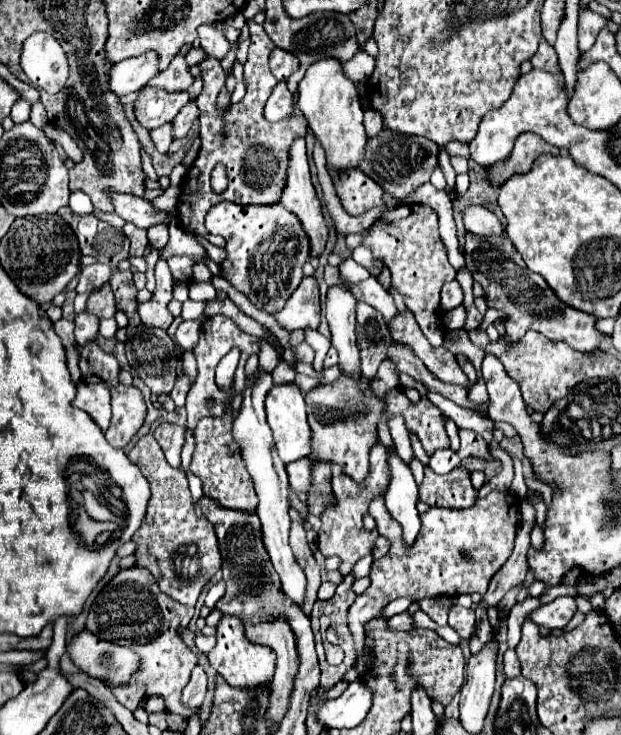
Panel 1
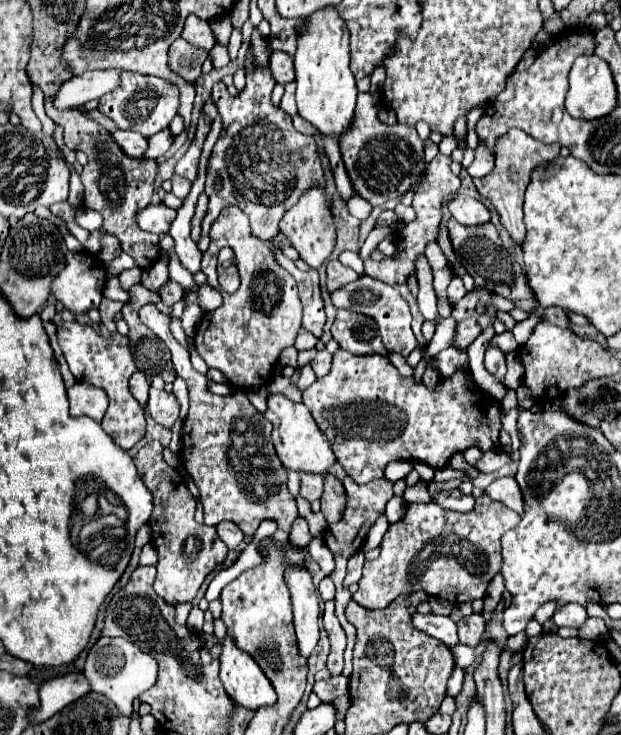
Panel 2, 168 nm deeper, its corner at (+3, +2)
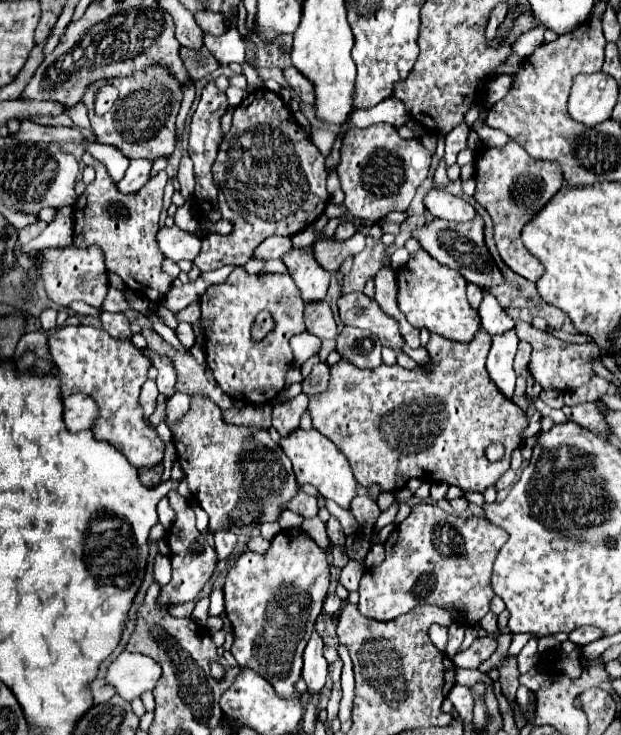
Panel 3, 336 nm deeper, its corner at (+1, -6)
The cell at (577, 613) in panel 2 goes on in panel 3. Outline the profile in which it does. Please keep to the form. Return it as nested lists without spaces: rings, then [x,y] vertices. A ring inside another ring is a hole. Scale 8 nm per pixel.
[[[582,627],[582,629],[574,629],[574,631],[568,633],[568,639],[572,643],[580,645],[580,647],[582,645],[588,645],[588,643],[592,643],[592,641],[596,641],[600,637],[602,637],[602,631],[596,629],[596,627]]]

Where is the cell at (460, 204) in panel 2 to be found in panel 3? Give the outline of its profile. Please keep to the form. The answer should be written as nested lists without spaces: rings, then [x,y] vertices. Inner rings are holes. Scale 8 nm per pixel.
[[[432,189],[426,193],[424,205],[434,217],[446,219],[446,221],[466,223],[476,217],[476,209],[470,203],[466,203],[464,199],[454,197],[446,191],[438,191],[438,189]]]

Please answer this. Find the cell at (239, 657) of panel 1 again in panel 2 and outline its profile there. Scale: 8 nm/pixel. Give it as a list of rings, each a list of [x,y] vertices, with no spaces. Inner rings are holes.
[[[230,637],[222,641],[220,681],[228,697],[232,697],[234,703],[250,711],[256,711],[266,705],[274,705],[278,699],[272,683],[256,665],[256,661],[252,661],[248,653],[232,645]]]

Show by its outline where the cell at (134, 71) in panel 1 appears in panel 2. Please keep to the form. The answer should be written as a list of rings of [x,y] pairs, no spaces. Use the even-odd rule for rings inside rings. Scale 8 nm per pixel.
[[[106,69],[106,71],[88,71],[78,77],[72,77],[64,81],[58,89],[58,93],[52,97],[52,105],[60,111],[80,107],[90,99],[100,99],[100,95],[108,93],[108,89],[114,89],[116,77],[120,77],[122,71]]]

